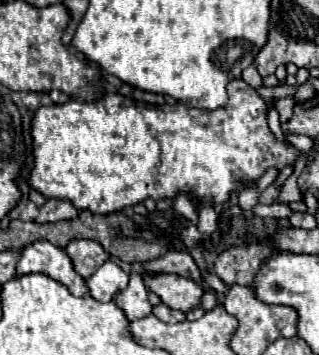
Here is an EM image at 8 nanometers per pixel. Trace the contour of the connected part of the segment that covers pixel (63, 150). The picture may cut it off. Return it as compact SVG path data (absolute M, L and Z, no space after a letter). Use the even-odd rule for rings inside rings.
M236 78L226 90L228 102L224 108L198 110L176 102L172 106L152 106L152 120L146 104L128 100L120 94L102 94L90 102L72 98L66 104L42 106L32 118L30 134L34 166L26 180L42 196L70 200L78 210L90 210L92 214L118 212L124 206L142 202L144 198L174 198L180 190L202 198L204 204L226 202L230 192L242 188L240 180L258 180L268 166L284 168L286 164L294 164L298 158L298 150L294 146L284 146L270 132L266 122L268 106L252 86Z

